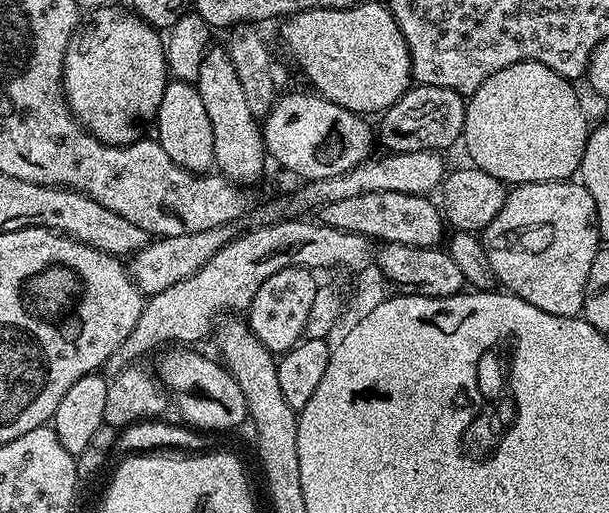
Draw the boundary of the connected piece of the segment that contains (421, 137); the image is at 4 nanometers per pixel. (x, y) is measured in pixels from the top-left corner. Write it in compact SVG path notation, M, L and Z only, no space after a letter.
M440 85L411 86L405 91L386 111L381 112L376 123L376 139L383 143L385 150L390 153L400 151L437 151L445 152L445 147L450 147L461 140L466 116L466 99L452 89L444 89Z

